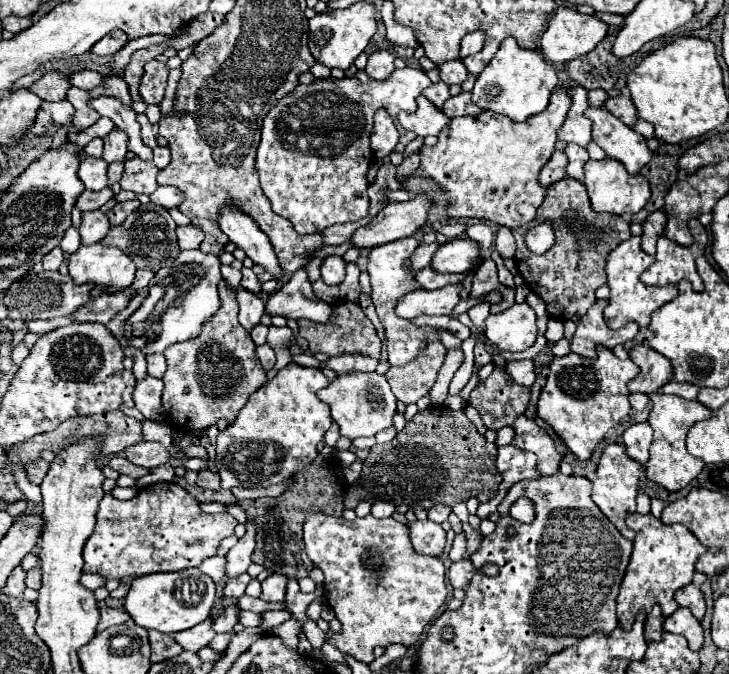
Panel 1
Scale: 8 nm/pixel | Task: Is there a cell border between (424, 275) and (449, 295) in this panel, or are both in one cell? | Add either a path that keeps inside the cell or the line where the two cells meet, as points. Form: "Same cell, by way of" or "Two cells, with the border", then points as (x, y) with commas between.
Two cells, with the border (421, 288), (425, 288), (426, 290), (435, 290), (444, 286), (448, 286), (448, 284), (453, 284), (462, 281)

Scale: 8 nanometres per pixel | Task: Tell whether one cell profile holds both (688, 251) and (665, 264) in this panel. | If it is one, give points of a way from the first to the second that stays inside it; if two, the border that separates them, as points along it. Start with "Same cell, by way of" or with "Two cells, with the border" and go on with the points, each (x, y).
Same cell, by way of (685, 266), (668, 262)

